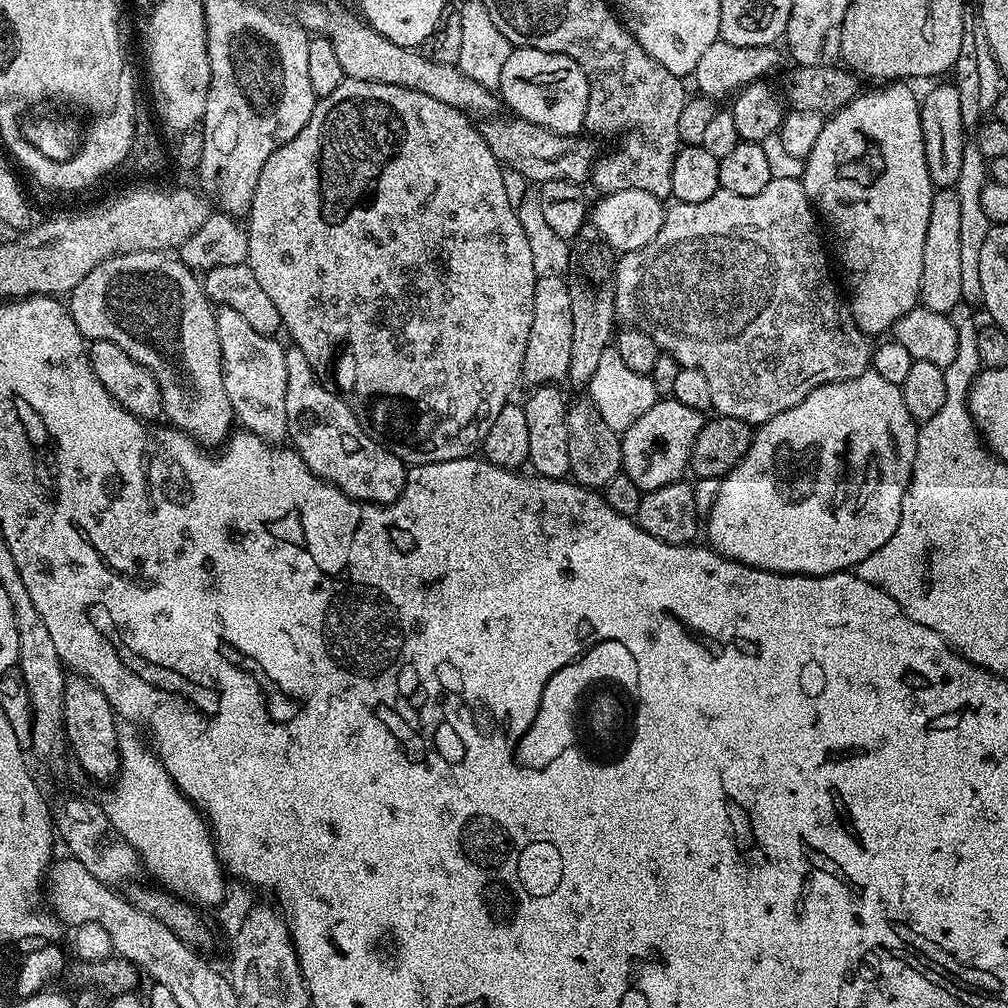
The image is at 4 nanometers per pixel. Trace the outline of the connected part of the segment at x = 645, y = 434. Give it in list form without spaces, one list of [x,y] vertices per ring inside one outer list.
[[[660,398],[638,422],[634,422],[621,435],[622,462],[620,467],[643,493],[658,490],[674,483],[689,471],[692,447],[702,430],[705,413],[690,410],[682,402]]]

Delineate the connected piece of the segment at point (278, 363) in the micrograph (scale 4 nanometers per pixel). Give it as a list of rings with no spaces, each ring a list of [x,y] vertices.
[[[224,305],[217,309],[216,325],[219,328],[223,381],[237,421],[244,423],[241,425],[247,431],[271,444],[283,441],[288,432],[285,347],[281,347],[275,337],[254,329],[242,314]]]

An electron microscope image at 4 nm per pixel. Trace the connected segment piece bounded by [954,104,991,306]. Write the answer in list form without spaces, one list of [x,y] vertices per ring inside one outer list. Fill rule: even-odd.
[[[966,104],[963,108],[963,126],[965,140],[963,144],[962,172],[956,183],[954,194],[960,204],[960,286],[961,301],[966,305],[983,303],[982,280],[979,271],[981,262],[982,245],[986,242],[991,224],[986,218],[985,210],[982,209],[982,190],[988,183],[989,167],[988,161],[981,153],[979,139],[974,137],[977,133],[977,124],[981,121],[982,113],[975,104]]]

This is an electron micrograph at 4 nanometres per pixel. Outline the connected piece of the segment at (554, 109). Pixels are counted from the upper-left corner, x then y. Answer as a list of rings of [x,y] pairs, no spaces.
[[[513,47],[510,58],[506,58],[506,66],[502,66],[498,96],[509,113],[521,120],[529,120],[531,124],[541,124],[551,132],[575,136],[584,128],[588,79],[582,74],[582,66],[569,56],[537,48]]]

